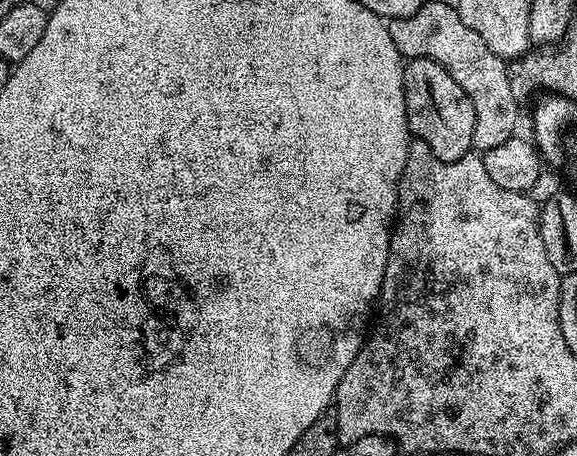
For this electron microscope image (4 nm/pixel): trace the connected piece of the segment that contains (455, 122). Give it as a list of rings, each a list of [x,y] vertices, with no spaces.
[[[409,59],[404,65],[404,96],[409,132],[430,145],[430,153],[447,163],[453,163],[473,150],[474,105],[470,97],[433,59]]]

